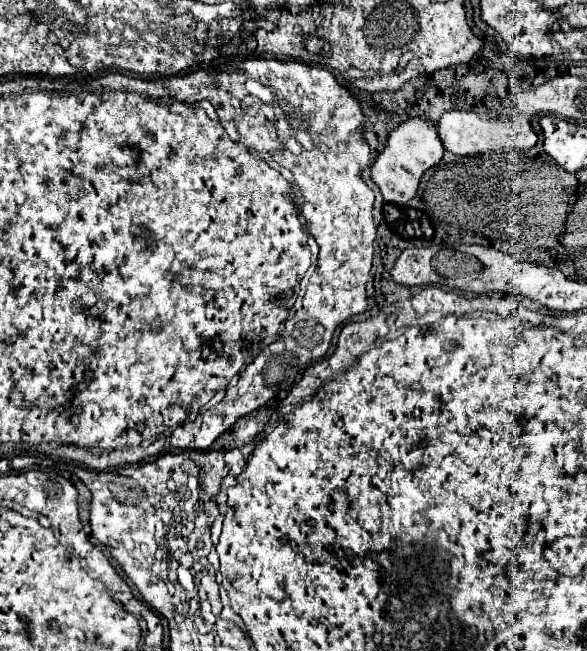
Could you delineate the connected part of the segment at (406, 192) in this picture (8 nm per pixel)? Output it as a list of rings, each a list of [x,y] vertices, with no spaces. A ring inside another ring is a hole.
[[[408,119],[390,133],[386,149],[378,155],[376,163],[372,165],[372,181],[380,187],[386,203],[406,205],[410,199],[414,199],[424,171],[436,165],[442,155],[444,147],[440,143],[436,127],[424,119]]]

